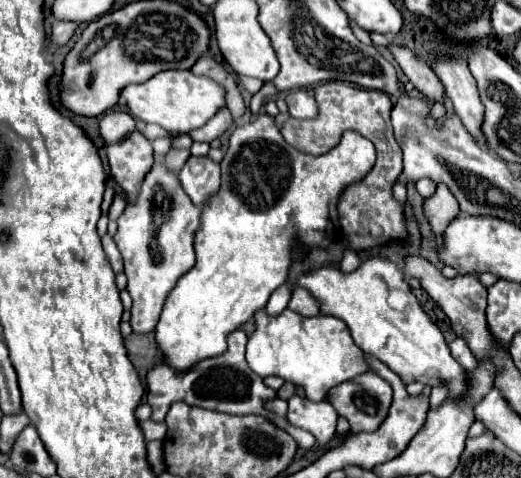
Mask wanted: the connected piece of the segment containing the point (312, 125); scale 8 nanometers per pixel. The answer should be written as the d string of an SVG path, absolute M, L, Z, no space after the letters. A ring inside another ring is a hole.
M332 80L314 87L314 97L320 109L316 119L300 121L300 119L290 117L282 125L282 135L292 147L310 155L324 155L334 145L338 145L340 135L344 131L354 129L354 131L360 131L370 141L374 141L374 147L378 151L376 165L366 175L366 179L348 187L344 195L340 197L338 213L340 213L343 239L356 253L406 239L408 229L406 229L404 207L392 195L392 185L402 173L402 151L392 133L392 125L390 125L392 103L388 95L382 91L366 91L366 89L348 85L348 82ZM370 221L372 221L372 229L370 229Z

